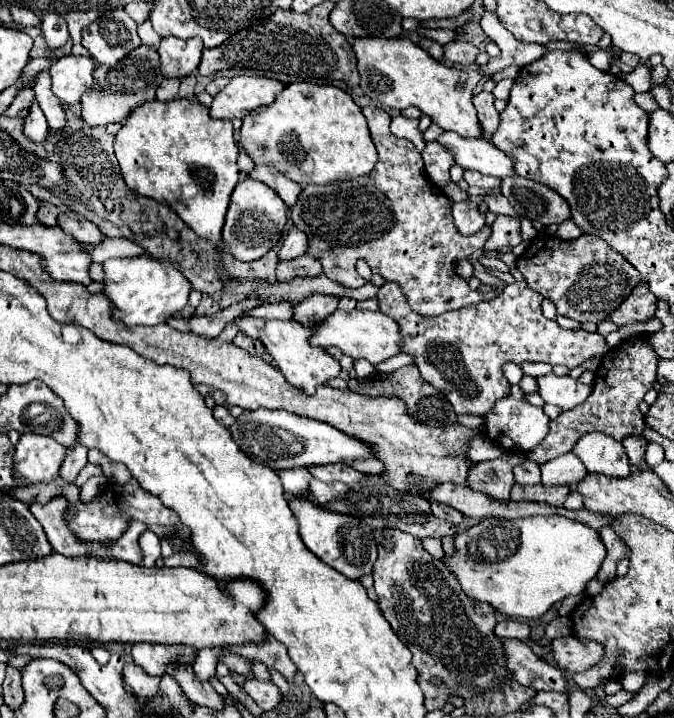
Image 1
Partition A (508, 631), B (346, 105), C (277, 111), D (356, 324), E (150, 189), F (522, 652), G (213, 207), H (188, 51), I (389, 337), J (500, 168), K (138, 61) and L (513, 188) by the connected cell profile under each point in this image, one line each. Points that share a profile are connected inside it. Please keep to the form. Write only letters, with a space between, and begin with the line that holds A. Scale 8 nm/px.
A
B C
D I
E G
F
H
J
K
L

